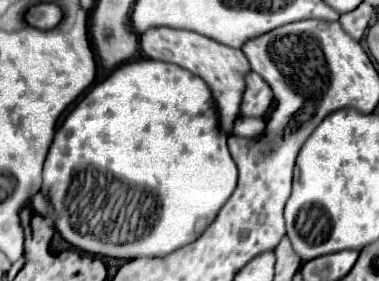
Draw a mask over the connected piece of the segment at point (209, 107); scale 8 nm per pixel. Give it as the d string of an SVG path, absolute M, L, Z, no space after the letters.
M138 60L116 68L108 80L96 84L74 106L50 146L44 164L44 188L48 188L48 200L56 210L56 230L78 250L100 258L134 260L172 254L194 242L210 226L210 220L218 216L218 210L236 188L236 164L226 140L216 102L198 76L158 60Z

